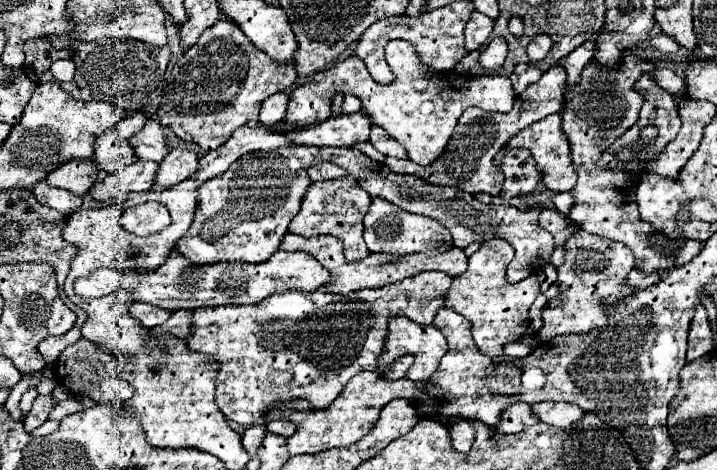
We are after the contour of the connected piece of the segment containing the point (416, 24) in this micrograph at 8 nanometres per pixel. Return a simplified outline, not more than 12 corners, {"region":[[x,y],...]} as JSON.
{"region":[[473,1],[421,17],[375,21],[354,54],[379,83],[391,39],[415,45],[431,69],[453,69],[467,53],[463,29]]}

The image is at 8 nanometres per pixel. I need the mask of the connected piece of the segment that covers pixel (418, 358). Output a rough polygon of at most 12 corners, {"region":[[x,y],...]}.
{"region":[[437,327],[391,329],[381,367],[413,353],[407,379],[429,383],[447,343]]}

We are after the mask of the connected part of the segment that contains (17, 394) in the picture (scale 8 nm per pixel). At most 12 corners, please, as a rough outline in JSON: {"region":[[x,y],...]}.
{"region":[[23,375],[11,389],[5,409],[15,421],[23,421],[19,401],[31,385],[37,385],[33,375]]}

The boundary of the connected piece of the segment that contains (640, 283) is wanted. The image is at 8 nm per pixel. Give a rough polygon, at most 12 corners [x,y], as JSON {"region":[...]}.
{"region":[[631,271],[627,283],[637,289],[655,285],[659,273],[643,275],[643,271]]}

